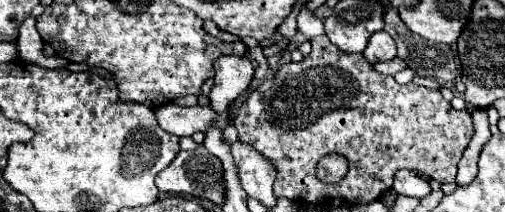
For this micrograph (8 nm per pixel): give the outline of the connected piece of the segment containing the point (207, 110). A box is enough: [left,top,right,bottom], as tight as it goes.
[155,103,229,137]

